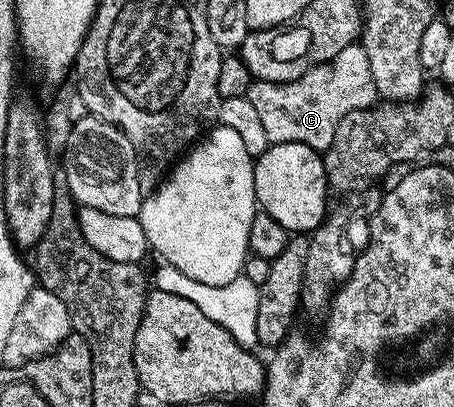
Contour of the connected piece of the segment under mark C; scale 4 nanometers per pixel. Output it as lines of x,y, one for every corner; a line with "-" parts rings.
360,43
348,46
331,61
326,61
322,65
309,66
300,79
292,79
291,81
262,80
266,81
255,80
245,97
252,103
252,108
257,112
260,123
264,127
265,133
268,134
272,145
304,143
313,149
325,151
332,143
332,139
336,135
336,127
340,123
340,119
344,119
344,115
361,109
373,109
379,100
376,83
372,77
372,67
368,65
368,55

